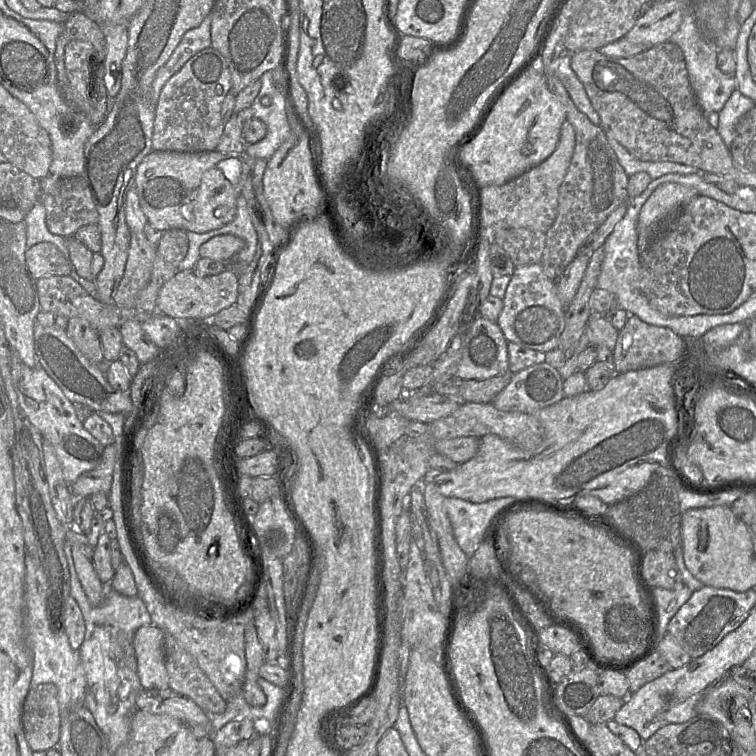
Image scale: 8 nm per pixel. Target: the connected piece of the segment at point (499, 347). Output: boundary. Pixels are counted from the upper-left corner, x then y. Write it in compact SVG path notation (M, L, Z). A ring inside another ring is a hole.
M477 315L462 330L462 355L455 377L484 380L508 372L508 341L497 322Z

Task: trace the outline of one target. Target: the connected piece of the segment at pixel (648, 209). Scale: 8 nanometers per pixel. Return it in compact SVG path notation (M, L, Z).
M670 182L657 187L639 213L639 254L648 247L659 224L697 196L699 194L695 189L679 183Z

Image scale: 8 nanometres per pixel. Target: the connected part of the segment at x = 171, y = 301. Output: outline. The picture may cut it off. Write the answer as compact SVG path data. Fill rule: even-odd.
M178 270L159 290L157 312L178 321L206 322L219 311L233 305L238 296L238 276L231 270L213 276L199 276L193 270Z

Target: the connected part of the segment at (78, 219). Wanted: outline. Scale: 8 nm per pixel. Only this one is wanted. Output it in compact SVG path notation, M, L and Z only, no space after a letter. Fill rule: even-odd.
M48 175L41 179L40 201L46 209L48 230L64 238L71 237L82 226L98 224L99 214L91 190L83 176L57 177Z

